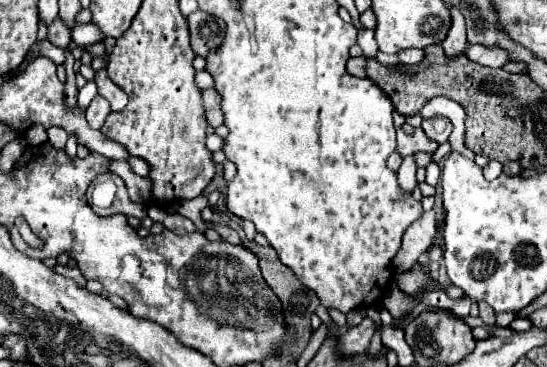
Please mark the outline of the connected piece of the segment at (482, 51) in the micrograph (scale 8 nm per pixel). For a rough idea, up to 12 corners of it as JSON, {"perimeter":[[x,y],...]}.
{"perimeter":[[483,44],[467,48],[469,60],[489,68],[507,64],[503,48],[487,48]]}

